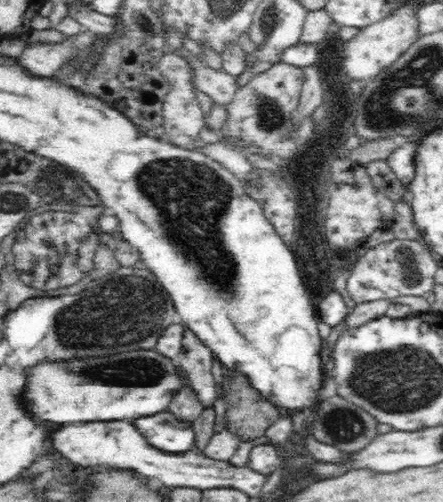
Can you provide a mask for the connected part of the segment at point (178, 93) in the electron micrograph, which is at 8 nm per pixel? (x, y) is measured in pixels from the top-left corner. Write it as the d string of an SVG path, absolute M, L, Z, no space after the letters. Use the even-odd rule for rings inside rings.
M165 54L160 60L160 71L162 75L167 78L170 84L170 91L162 106L162 114L164 119L165 140L181 146L183 148L192 148L190 142L193 138L198 138L199 131L205 127L204 114L197 99L193 93L193 85L191 80L193 78L193 70L188 64L185 57L176 54Z

